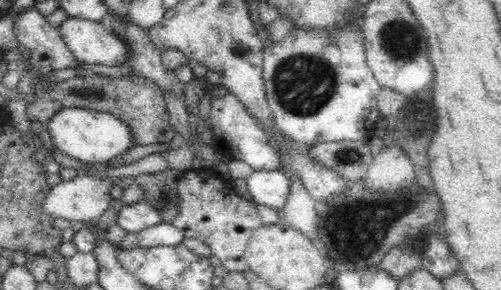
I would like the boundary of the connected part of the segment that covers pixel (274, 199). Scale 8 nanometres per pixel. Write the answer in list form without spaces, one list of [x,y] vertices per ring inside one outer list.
[[[280,170],[253,171],[246,178],[246,182],[256,202],[277,210],[283,209],[290,195],[290,178]]]

